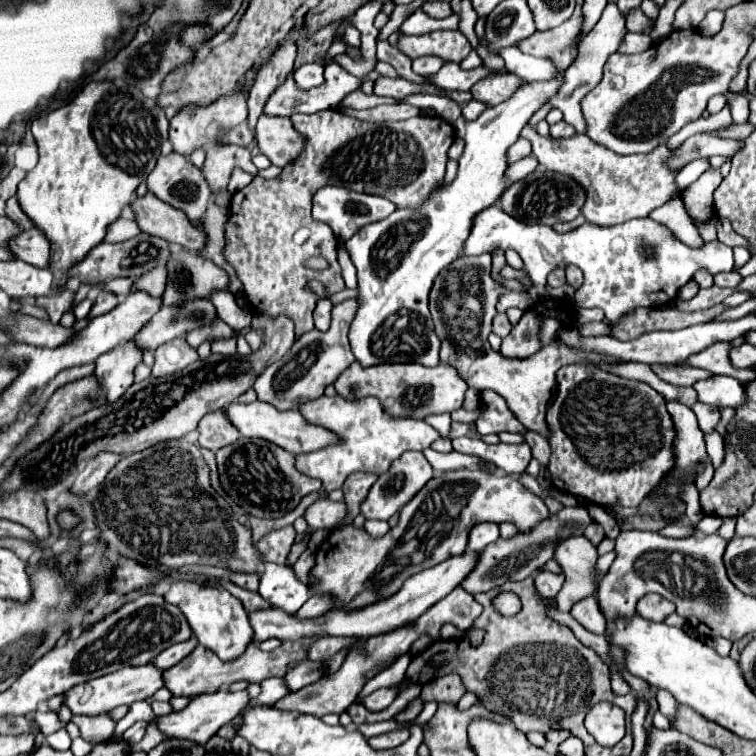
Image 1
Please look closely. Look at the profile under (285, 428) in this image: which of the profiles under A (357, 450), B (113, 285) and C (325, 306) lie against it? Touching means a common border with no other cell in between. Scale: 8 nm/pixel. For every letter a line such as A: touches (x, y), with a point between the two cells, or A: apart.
A: touches (321, 427)
B: apart
C: apart

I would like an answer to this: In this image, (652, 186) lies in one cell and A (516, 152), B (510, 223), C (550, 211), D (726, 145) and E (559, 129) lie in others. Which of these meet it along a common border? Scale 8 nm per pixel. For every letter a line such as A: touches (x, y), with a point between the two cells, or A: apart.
A: touches (529, 141)
B: touches (616, 224)
C: touches (572, 178)
D: touches (669, 160)
E: touches (562, 137)

